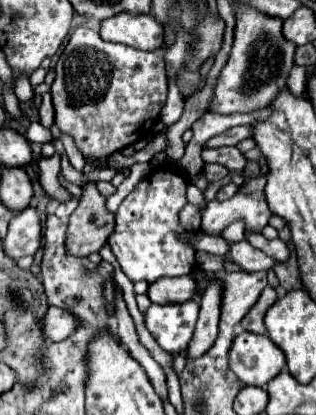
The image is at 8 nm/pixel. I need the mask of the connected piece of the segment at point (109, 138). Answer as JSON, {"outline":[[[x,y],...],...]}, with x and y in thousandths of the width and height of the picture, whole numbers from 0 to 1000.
{"outline":[[[250,65],[231,75],[212,113],[187,133],[174,157],[180,186],[161,205],[168,258],[174,258],[174,301],[231,325],[244,354],[269,378],[339,378],[364,364],[383,364],[402,349],[421,349],[459,335],[491,301],[509,258],[528,239],[528,171],[516,128],[497,123],[440,123],[408,118],[402,108],[339,104],[313,89],[313,80]]]}

